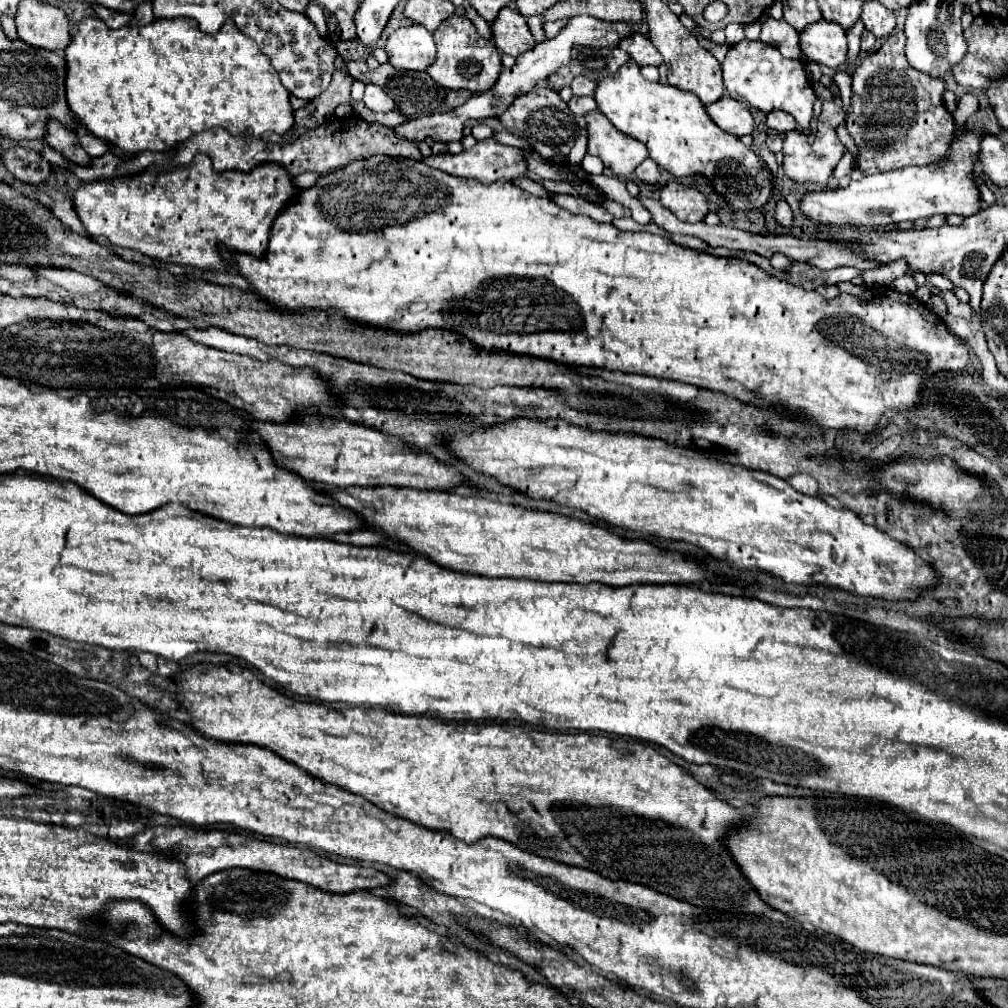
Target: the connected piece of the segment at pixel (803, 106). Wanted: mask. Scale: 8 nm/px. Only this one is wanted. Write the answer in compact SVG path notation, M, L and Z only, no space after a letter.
M741 40L739 44L733 44L729 48L725 62L721 64L721 70L725 88L733 98L739 98L747 102L751 108L763 112L783 110L791 114L801 128L809 128L817 96L811 88L811 82L807 80L803 62L781 56L777 48L771 48L761 40Z

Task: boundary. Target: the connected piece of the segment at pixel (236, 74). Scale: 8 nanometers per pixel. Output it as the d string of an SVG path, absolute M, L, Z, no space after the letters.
M85 18L81 22L79 32L73 36L71 44L65 50L65 60L67 60L67 80L65 80L65 86L67 86L67 102L69 102L71 112L87 126L87 130L93 136L97 136L101 140L107 140L107 142L119 146L121 150L129 152L129 154L137 154L137 152L143 152L143 150L161 152L165 148L175 146L177 142L187 140L189 136L193 136L193 134L197 134L201 130L215 128L215 126L221 126L221 128L229 130L233 136L239 136L239 134L245 134L245 132L251 130L251 134L255 138L259 138L263 132L285 134L293 126L293 106L289 102L287 88L281 84L281 80L279 80L275 68L271 66L269 58L263 52L259 52L255 40L251 40L249 36L245 36L239 30L235 32L235 22L233 20L227 20L223 24L223 28L217 34L211 36L211 34L201 32L199 26L197 26L197 22L191 20L191 18L155 20L155 22L151 22L149 26L143 26L143 28L125 26L125 28L119 28L119 30L107 28L107 24L103 24L103 20L99 20L99 18Z

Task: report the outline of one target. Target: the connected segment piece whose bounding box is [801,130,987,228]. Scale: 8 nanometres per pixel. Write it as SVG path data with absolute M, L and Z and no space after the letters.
M965 130L951 144L955 150L947 160L929 166L907 166L893 172L865 176L851 182L847 188L827 190L821 194L807 194L801 210L815 224L833 226L867 226L867 228L893 228L903 220L931 218L935 214L959 214L963 218L975 216L983 210L979 188L975 186L975 164L979 162L979 148L987 132Z

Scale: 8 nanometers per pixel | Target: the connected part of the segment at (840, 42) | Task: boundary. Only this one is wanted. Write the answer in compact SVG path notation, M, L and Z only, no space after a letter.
M821 20L807 26L801 32L801 46L809 60L827 68L837 68L847 60L847 38L835 22Z

